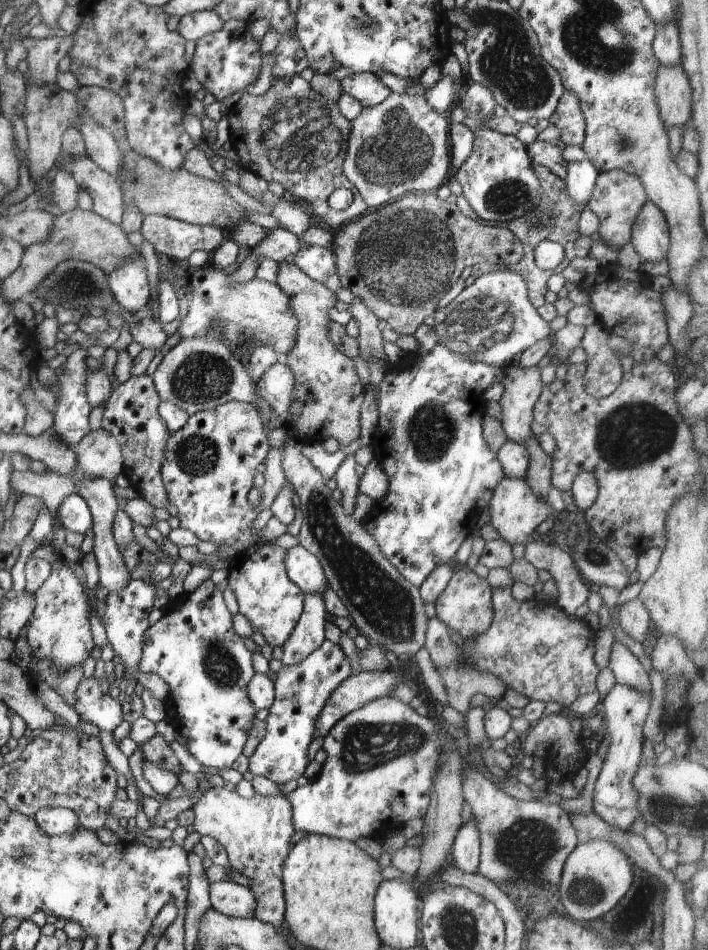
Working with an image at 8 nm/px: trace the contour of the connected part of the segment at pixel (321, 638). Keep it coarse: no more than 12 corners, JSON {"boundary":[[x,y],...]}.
{"boundary":[[303,594],[303,612],[282,646],[282,664],[304,661],[325,642],[321,594]]}

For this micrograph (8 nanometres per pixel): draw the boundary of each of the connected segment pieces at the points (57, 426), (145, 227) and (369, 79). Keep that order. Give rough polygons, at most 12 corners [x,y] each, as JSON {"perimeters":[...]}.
{"perimeters":[[[86,349],[55,371],[55,436],[75,447],[91,432]],[[146,215],[140,232],[174,263],[212,252],[219,227]],[[357,73],[339,82],[363,108],[392,93],[378,76]]]}

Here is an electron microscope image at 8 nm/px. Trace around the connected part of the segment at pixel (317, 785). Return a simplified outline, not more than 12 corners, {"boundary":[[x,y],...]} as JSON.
{"boundary":[[391,696],[324,736],[294,829],[355,842],[423,819],[443,740]]}

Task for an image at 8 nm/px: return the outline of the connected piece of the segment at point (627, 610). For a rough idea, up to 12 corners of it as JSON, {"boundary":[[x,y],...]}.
{"boundary":[[639,598],[618,611],[625,632],[641,644],[650,635],[650,614]]}

